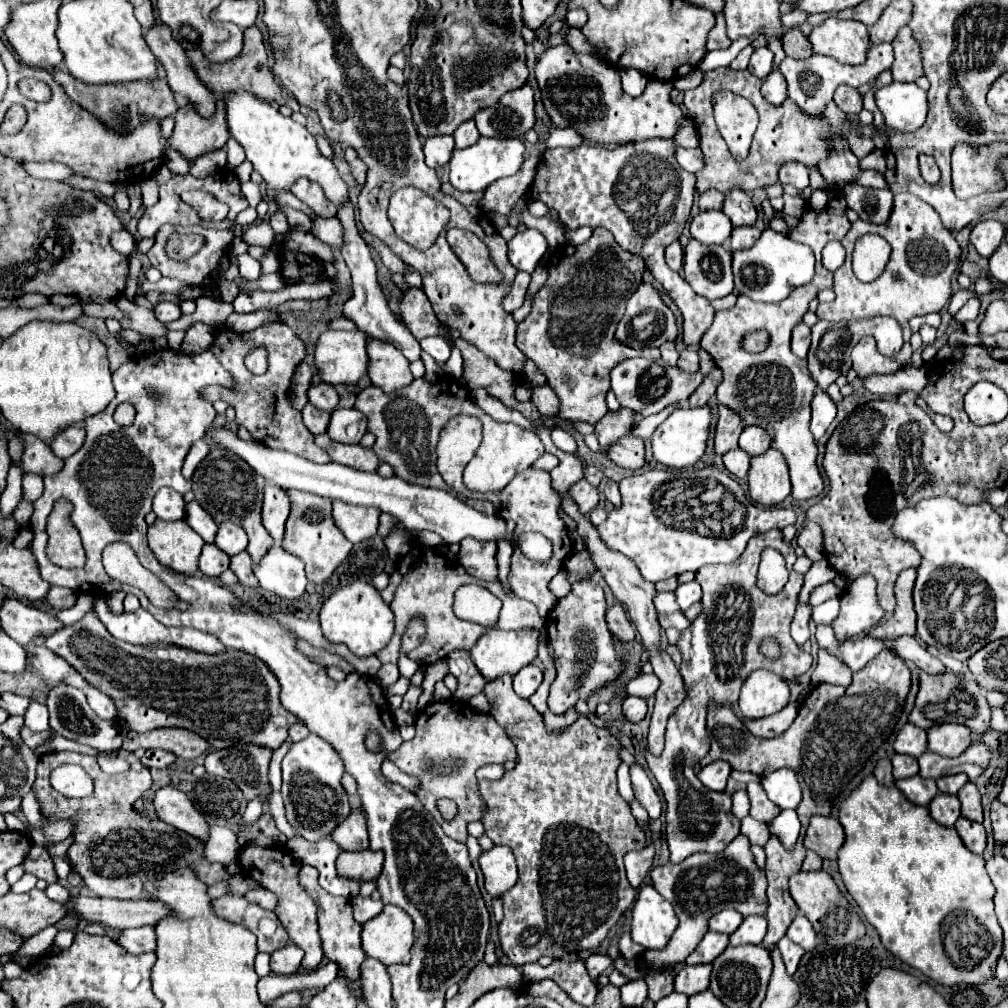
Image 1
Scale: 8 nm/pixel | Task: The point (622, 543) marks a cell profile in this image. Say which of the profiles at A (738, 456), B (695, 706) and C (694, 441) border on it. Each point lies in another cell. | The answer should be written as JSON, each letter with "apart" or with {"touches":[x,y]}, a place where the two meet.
{"A":{"touches":[731,475]},"B":{"touches":[741,552]},"C":{"touches":[681,468]}}

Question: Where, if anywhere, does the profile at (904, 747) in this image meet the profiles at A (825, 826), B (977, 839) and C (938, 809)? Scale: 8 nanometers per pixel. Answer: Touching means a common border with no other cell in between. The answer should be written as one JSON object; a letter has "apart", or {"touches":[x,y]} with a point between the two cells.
{"A":"apart","B":"apart","C":"apart"}

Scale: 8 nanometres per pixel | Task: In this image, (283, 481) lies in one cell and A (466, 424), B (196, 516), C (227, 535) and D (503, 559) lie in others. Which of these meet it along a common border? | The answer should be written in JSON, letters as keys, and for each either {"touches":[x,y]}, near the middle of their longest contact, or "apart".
{"A":{"touches":[457,494]},"B":"apart","C":"apart","D":{"touches":[504,538]}}

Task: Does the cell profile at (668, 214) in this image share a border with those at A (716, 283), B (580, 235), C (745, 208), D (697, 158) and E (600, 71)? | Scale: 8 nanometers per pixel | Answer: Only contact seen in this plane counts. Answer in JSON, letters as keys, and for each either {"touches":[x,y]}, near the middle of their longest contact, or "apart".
{"A":{"touches":[695,291]},"B":{"touches":[579,226]},"C":"apart","D":{"touches":[680,165]},"E":{"touches":[627,142]}}

